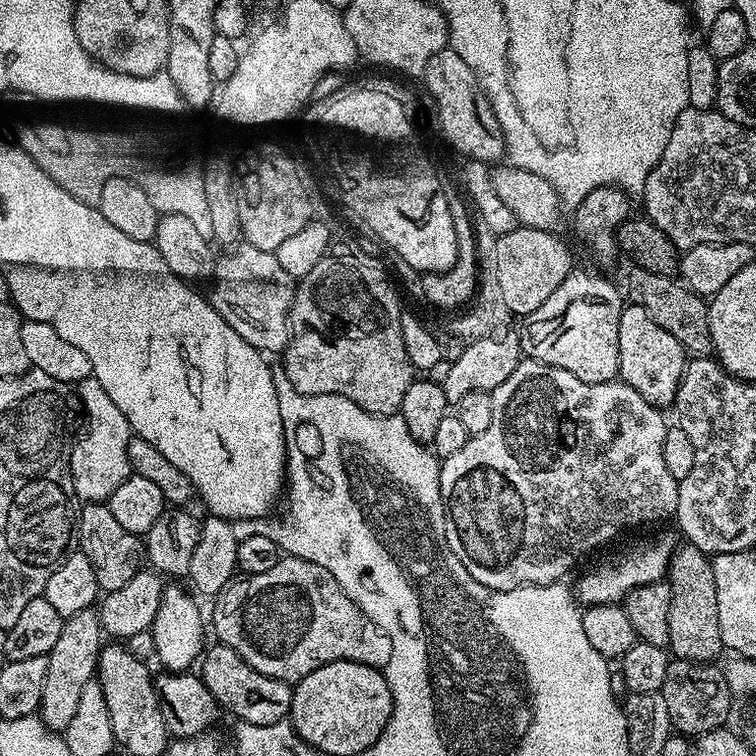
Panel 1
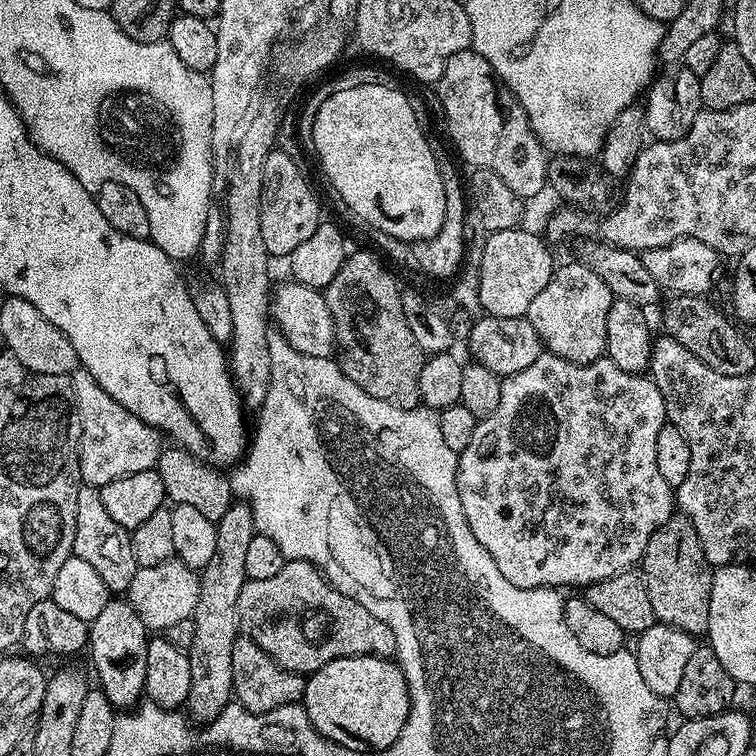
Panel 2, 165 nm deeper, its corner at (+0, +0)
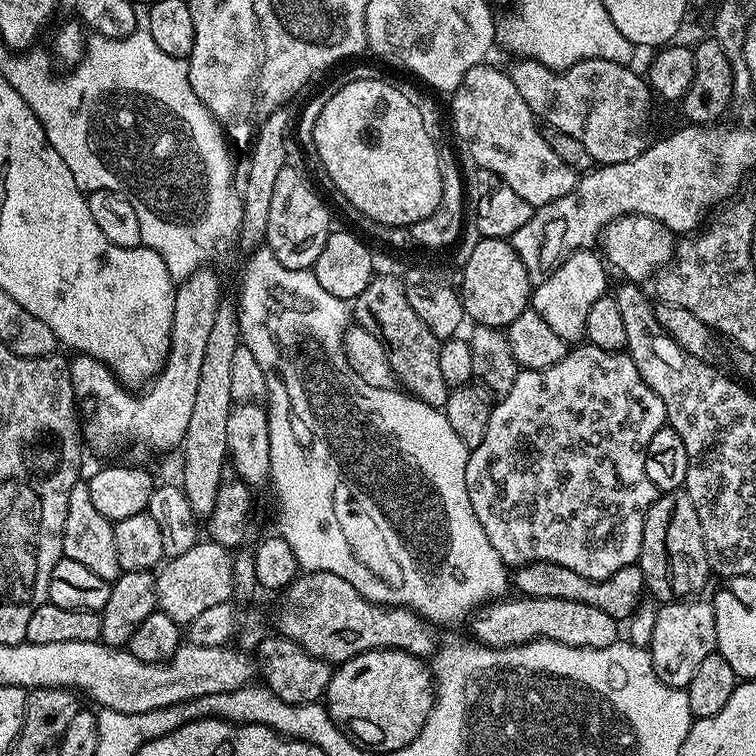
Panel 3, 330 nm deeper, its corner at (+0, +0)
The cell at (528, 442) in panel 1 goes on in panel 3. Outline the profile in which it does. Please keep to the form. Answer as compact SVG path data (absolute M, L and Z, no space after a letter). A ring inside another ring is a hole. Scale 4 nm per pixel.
M587 342L569 347L562 362L554 362L554 366L546 366L542 370L525 368L517 371L514 386L510 386L510 394L499 397L491 405L491 409L490 422L486 422L486 434L482 437L482 442L478 442L478 446L468 453L466 490L470 494L470 506L474 506L478 522L482 522L482 530L486 530L486 538L490 538L490 546L498 550L505 565L558 562L558 566L566 566L569 570L574 570L574 574L582 574L582 578L601 580L637 563L642 546L644 519L658 495L654 482L646 478L646 446L650 438L654 438L654 434L665 427L668 415L666 406L662 406L662 398L658 398L658 394L654 394L654 390L646 386L632 359L624 352L598 350L598 346Z

